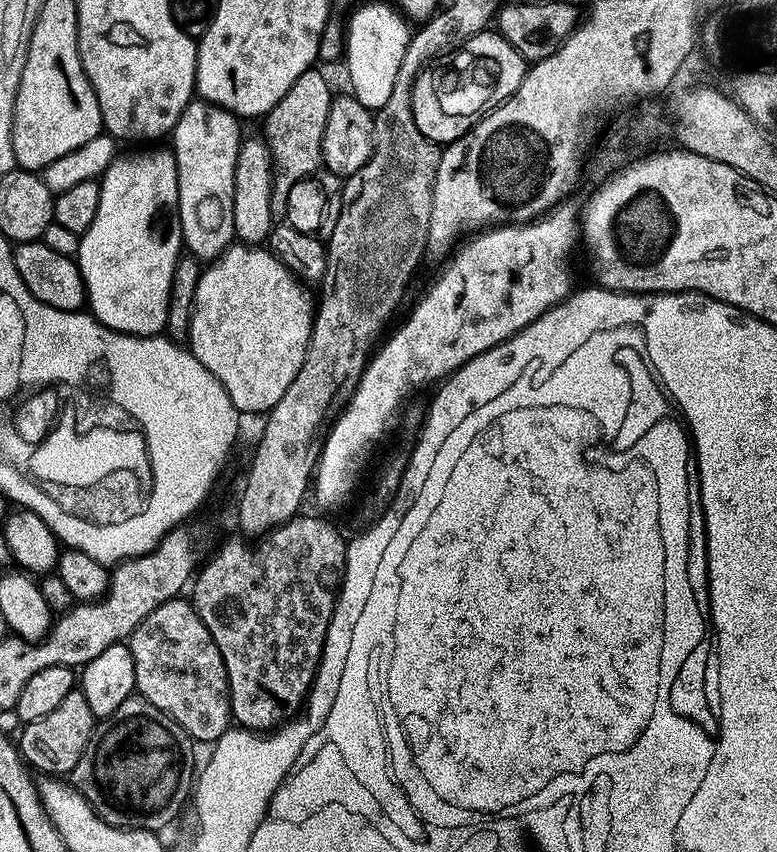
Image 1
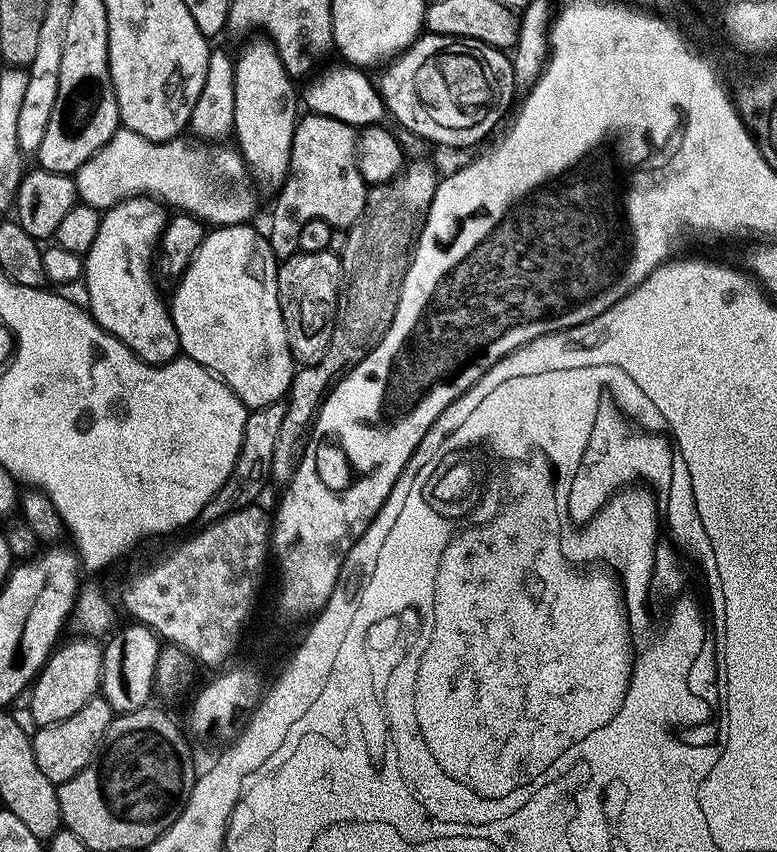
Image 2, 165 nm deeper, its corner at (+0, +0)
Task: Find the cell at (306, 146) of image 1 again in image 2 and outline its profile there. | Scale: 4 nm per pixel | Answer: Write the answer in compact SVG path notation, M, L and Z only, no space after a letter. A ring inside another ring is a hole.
M309 111L305 115L297 119L288 176L272 208L272 229L266 232L268 245L277 258L297 253L300 235L311 220L325 220L341 230L351 228L362 214L370 191L360 172L357 129L320 113Z

